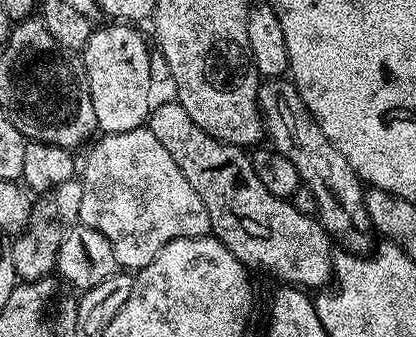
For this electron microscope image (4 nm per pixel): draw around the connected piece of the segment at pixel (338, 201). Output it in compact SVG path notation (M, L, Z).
M271 78L259 88L259 110L270 145L293 163L299 179L317 198L317 218L329 236L346 251L364 253L371 242L372 226L364 204L364 185L333 142L325 137L309 114L294 83L287 78Z

